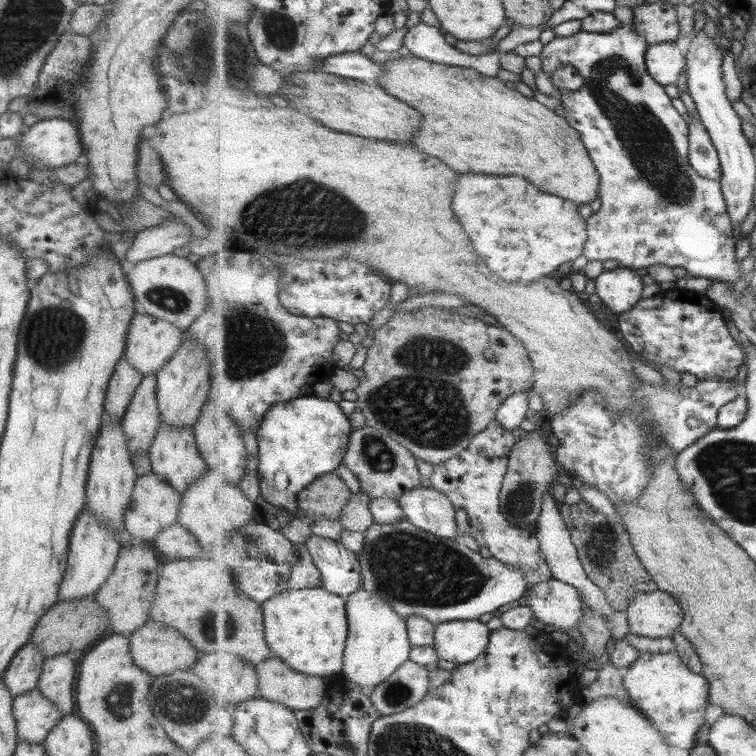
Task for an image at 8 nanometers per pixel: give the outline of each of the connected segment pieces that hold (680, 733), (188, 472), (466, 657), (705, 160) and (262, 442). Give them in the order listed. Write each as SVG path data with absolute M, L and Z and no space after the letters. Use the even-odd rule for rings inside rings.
M679 652L641 653L640 657L624 672L624 686L629 691L632 705L639 709L665 737L669 746L691 751L697 743L697 732L707 722L710 704L710 682L702 674L693 672Z
M161 423L156 436L150 444L148 458L151 473L167 482L180 494L185 492L193 482L202 478L208 470L196 448L194 435L189 427L169 427L167 424Z
M453 620L436 625L433 647L439 658L463 665L473 662L489 646L492 630L479 620Z
M691 117L689 160L699 175L709 180L721 180L723 176L721 159L700 117Z
M303 394L289 402L281 402L267 412L267 420L262 428L252 437L254 469L261 482L262 498L272 505L282 507L291 513L292 518L304 517L299 510L298 494L311 483L315 483L321 476L337 472L344 465L347 449L350 448L350 439L354 432L350 416L347 416L337 402L323 399L314 394ZM277 472L284 472L289 483L286 488L277 488Z

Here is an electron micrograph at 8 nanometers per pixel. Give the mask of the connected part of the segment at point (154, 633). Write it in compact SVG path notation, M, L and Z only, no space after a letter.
M147 620L147 624L139 630L131 633L129 640L129 650L133 664L141 670L147 671L151 676L161 676L171 674L175 670L185 670L197 660L199 656L198 650L193 650L191 642L185 640L179 632L175 632L173 628L165 628L160 622L151 622Z

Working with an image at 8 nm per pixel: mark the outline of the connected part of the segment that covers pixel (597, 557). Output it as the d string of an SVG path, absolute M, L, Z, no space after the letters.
M585 499L572 505L563 503L560 511L571 531L573 543L578 549L579 559L587 575L603 589L609 604L615 610L627 611L638 592L653 592L660 589L641 558L637 556L631 533L627 531L625 524L607 518Z

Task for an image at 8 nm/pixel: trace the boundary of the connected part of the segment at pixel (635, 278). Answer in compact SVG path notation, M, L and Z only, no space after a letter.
M621 266L615 267L609 271L603 271L595 278L595 292L603 300L604 308L607 311L616 313L626 313L635 308L642 299L643 278L635 270Z

